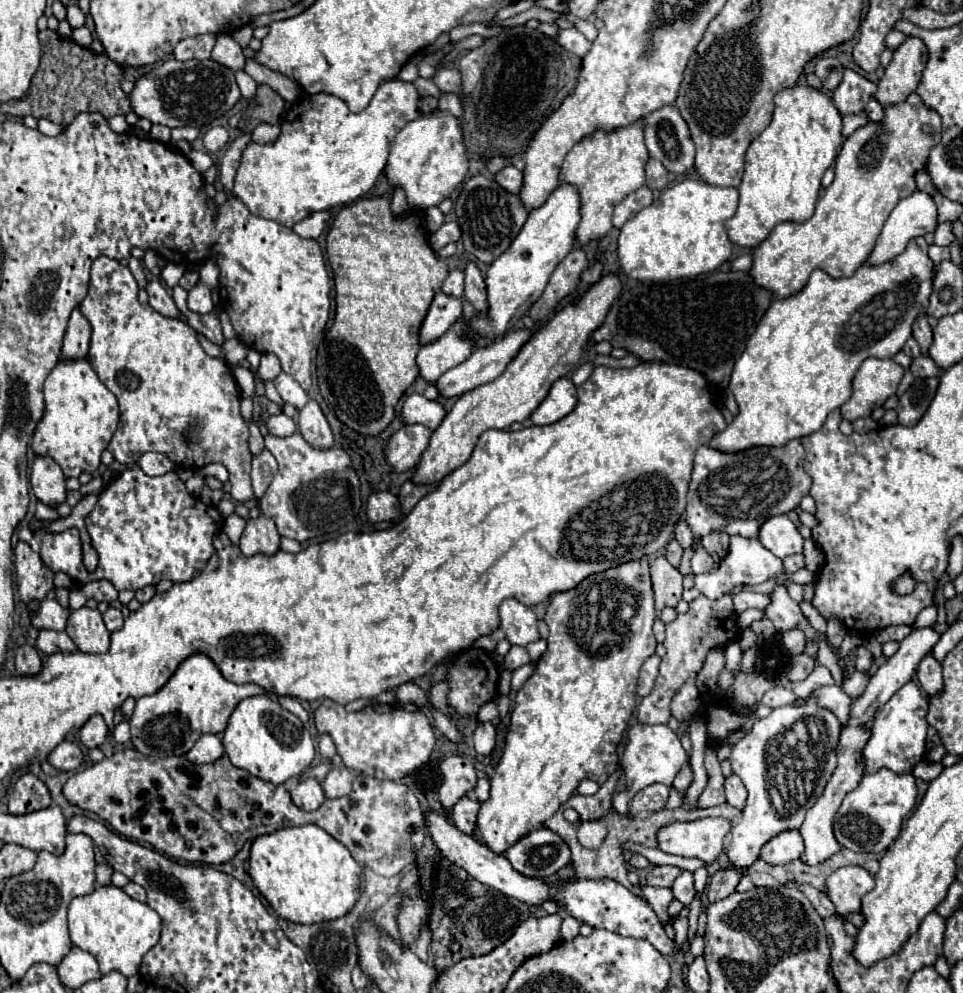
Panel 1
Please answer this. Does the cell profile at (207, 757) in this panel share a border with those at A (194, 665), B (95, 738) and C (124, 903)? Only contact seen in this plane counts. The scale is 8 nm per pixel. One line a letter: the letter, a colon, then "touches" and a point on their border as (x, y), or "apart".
A: touches (198, 739)
B: apart
C: apart

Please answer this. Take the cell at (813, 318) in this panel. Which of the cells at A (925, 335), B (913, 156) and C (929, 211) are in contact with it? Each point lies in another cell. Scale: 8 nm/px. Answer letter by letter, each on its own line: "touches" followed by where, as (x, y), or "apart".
A: touches (914, 322)
B: touches (826, 273)
C: touches (895, 255)

